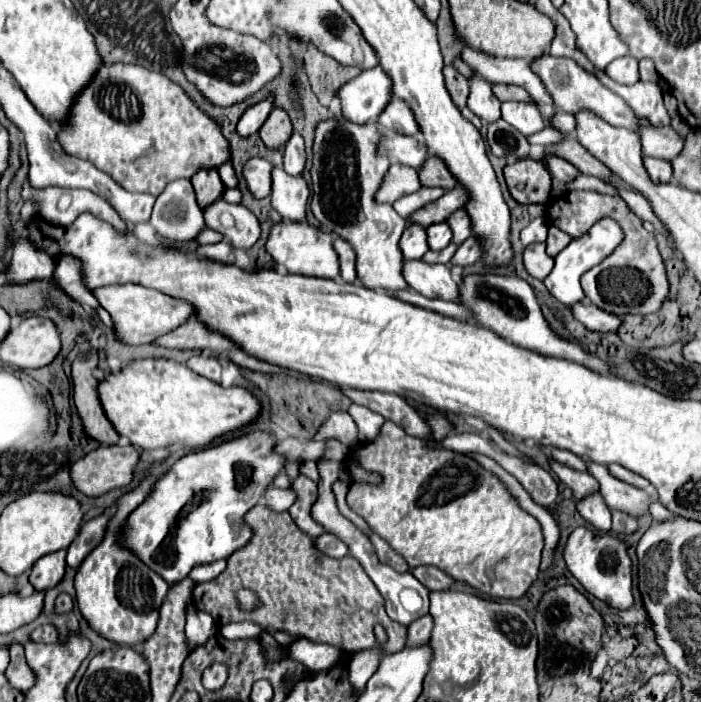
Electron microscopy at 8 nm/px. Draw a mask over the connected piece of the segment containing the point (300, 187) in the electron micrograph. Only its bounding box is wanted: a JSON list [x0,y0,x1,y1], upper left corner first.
[272,168,308,220]

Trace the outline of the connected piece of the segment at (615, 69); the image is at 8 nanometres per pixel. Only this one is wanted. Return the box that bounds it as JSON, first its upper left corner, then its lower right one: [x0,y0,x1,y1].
[606,56,640,84]

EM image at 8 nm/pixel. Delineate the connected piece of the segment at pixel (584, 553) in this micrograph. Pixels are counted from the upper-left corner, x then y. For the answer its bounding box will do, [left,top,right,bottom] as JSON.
[564,526,634,610]

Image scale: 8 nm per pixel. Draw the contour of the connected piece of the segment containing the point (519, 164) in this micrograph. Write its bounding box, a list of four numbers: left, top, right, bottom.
[504,158,552,204]

